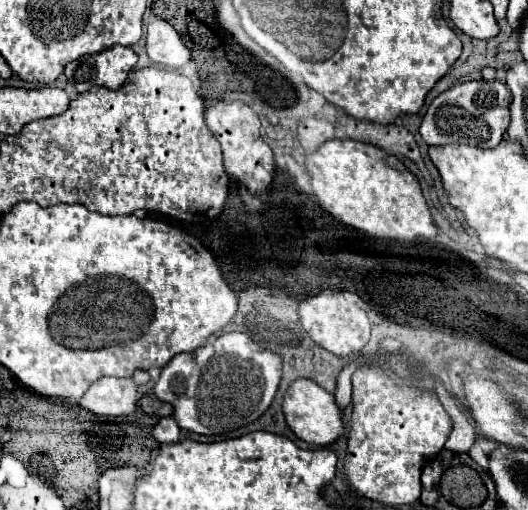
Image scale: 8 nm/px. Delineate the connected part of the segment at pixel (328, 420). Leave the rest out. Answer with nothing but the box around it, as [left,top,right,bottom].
[282,378,344,446]

